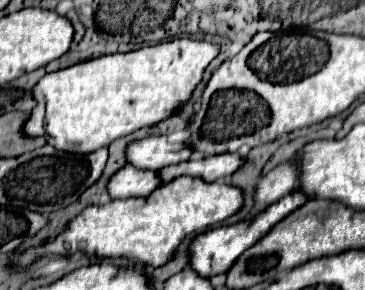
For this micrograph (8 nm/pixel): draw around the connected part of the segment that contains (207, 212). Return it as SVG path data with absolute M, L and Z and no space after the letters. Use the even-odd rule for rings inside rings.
M175 178L167 184L161 184L157 192L145 198L125 198L111 200L103 206L89 206L81 216L73 218L73 224L53 240L53 244L43 244L41 248L31 248L19 260L21 264L31 264L43 254L75 254L87 252L99 258L121 258L133 256L139 264L147 268L159 268L167 264L179 244L189 234L199 234L205 228L227 220L243 208L243 190L225 182L205 182L201 178Z

